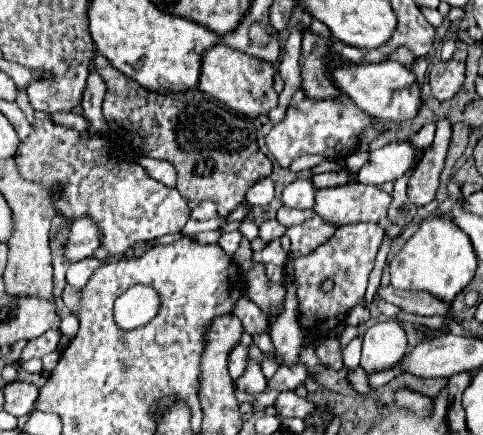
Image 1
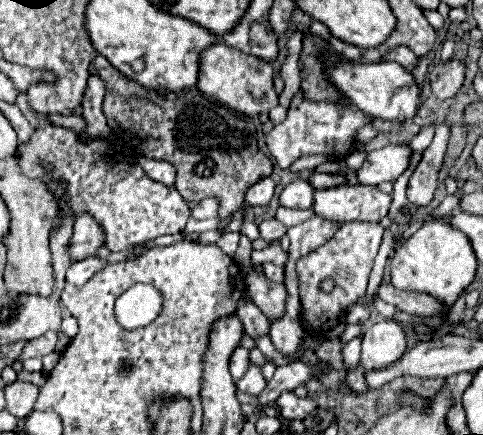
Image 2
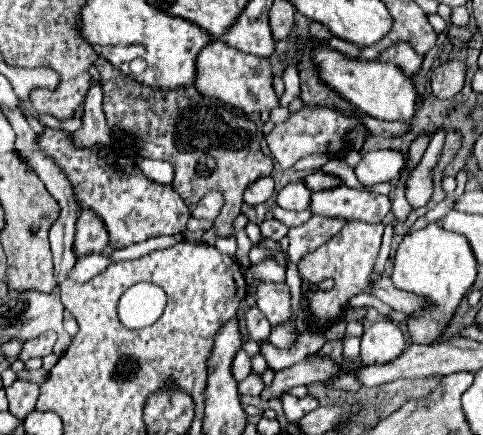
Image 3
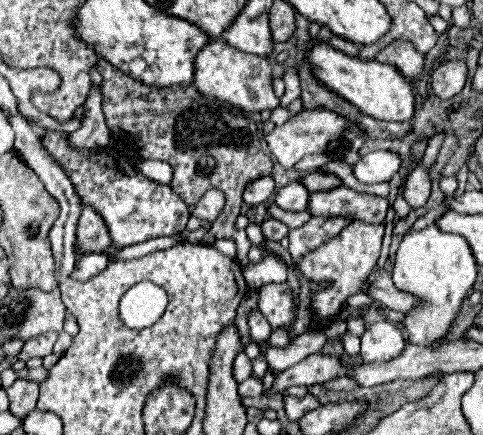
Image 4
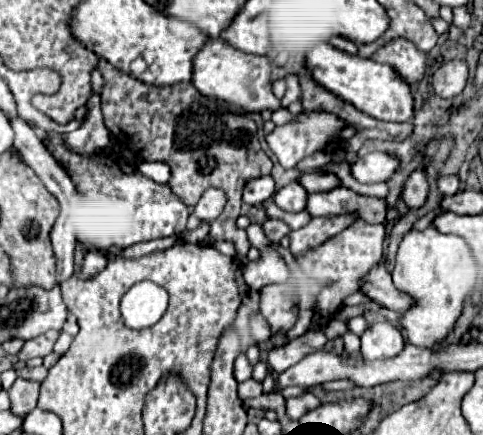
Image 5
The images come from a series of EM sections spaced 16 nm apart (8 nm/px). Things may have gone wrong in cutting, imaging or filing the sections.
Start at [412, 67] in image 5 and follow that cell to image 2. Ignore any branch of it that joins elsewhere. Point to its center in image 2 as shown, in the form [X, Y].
[404, 56]

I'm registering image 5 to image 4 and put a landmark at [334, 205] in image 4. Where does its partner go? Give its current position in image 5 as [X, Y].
[334, 205]

